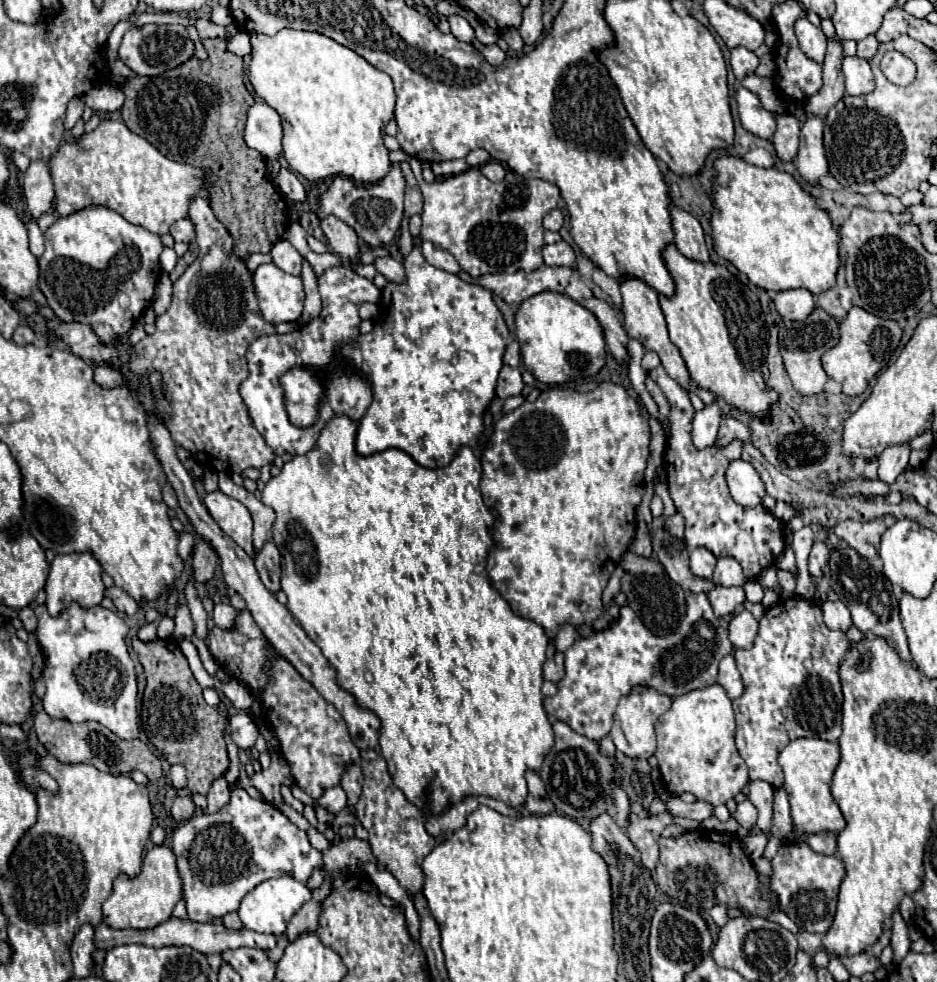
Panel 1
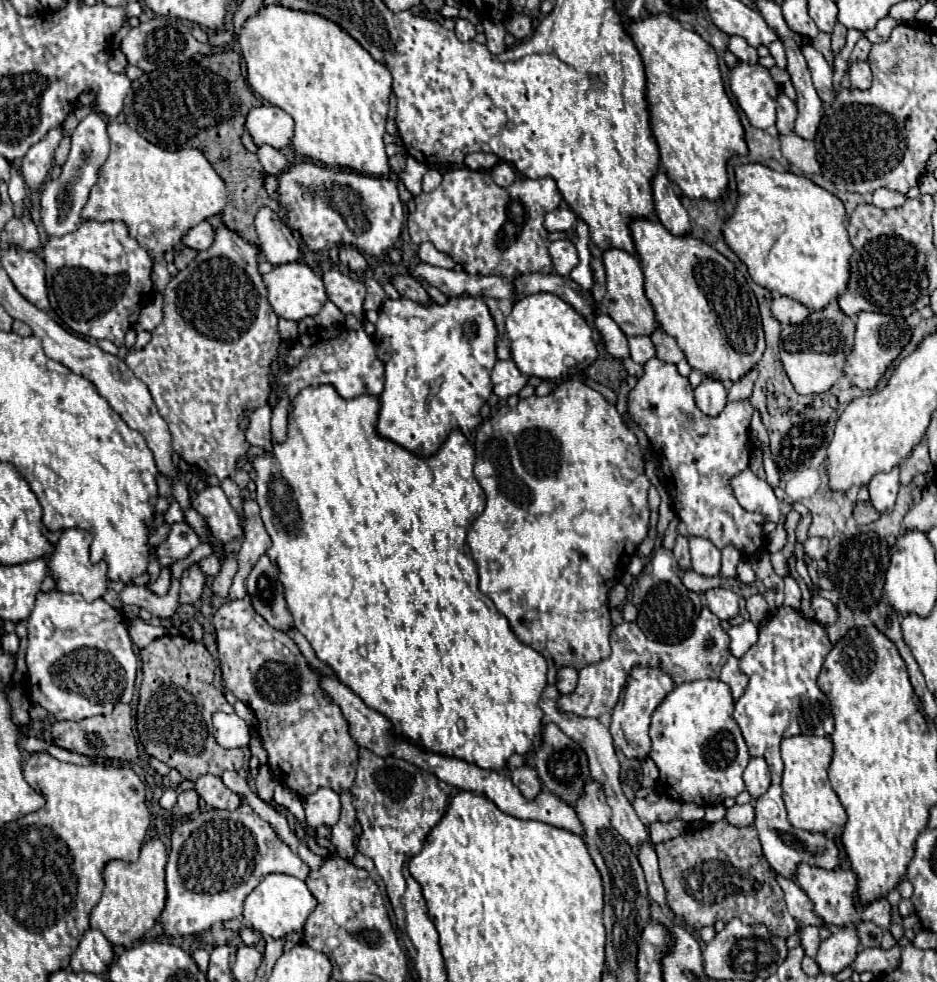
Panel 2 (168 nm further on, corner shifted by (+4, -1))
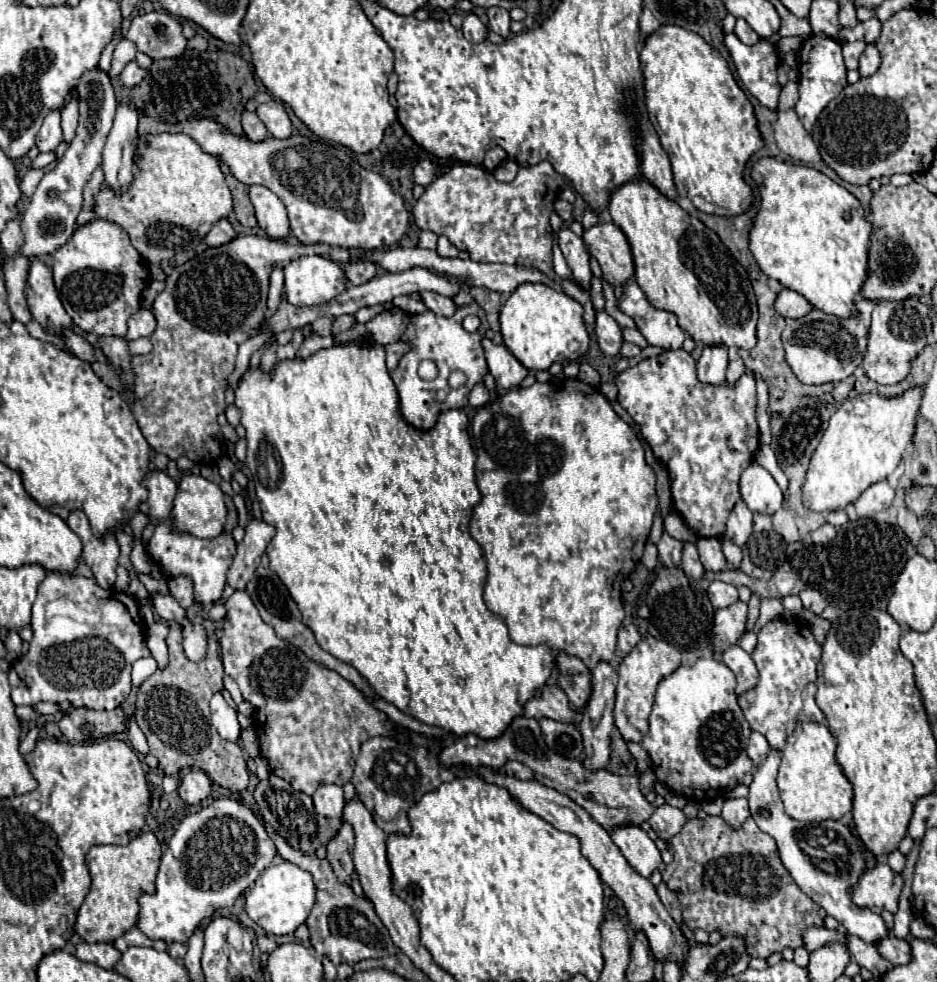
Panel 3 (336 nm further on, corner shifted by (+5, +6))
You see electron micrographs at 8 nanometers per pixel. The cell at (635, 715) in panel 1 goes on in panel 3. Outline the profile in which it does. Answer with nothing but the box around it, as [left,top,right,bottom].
[615,636,681,742]

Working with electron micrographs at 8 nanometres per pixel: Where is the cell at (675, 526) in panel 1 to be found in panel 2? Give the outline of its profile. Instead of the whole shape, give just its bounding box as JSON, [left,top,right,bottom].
[674,535,690,569]

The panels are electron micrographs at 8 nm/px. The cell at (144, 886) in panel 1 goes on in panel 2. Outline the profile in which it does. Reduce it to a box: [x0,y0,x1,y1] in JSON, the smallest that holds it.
[90,839,166,947]

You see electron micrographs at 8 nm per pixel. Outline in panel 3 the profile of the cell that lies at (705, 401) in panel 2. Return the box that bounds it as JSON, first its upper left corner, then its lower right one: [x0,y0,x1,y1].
[697,346,727,384]

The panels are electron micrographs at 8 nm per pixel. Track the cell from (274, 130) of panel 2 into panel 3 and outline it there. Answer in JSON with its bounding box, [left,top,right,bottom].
[257,100,293,138]

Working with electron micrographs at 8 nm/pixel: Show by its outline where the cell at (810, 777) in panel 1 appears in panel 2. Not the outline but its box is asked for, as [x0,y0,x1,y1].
[782,735,846,833]

